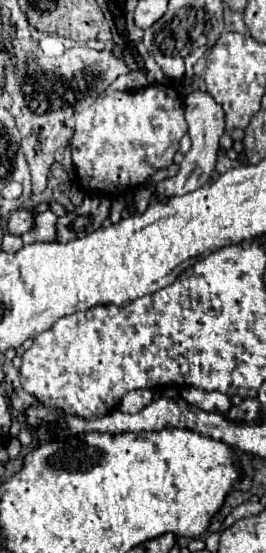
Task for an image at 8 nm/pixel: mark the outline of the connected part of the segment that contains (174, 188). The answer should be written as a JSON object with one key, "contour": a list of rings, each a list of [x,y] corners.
{"contour":[[[195,91],[185,99],[185,119],[189,123],[189,137],[193,141],[191,151],[185,155],[181,169],[175,177],[165,179],[161,183],[157,183],[157,199],[165,201],[165,197],[173,197],[173,195],[187,195],[193,193],[195,189],[203,187],[213,171],[215,171],[215,163],[217,163],[217,154],[219,151],[219,139],[225,131],[225,119],[223,119],[223,109],[221,105],[215,103],[215,99],[209,93],[203,91]]]}

